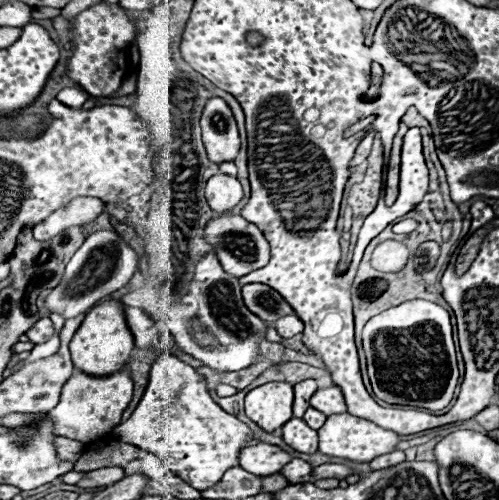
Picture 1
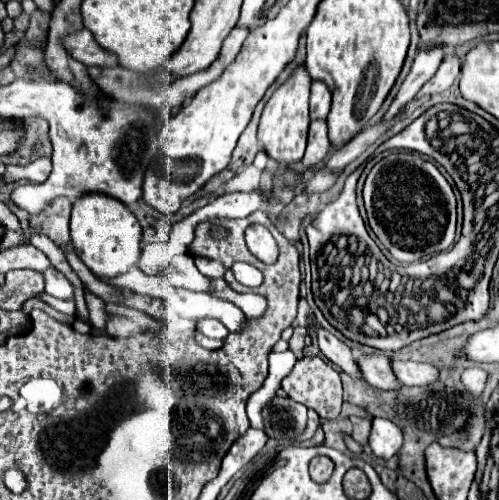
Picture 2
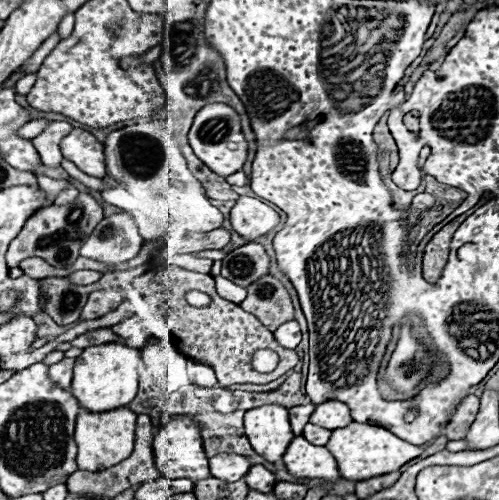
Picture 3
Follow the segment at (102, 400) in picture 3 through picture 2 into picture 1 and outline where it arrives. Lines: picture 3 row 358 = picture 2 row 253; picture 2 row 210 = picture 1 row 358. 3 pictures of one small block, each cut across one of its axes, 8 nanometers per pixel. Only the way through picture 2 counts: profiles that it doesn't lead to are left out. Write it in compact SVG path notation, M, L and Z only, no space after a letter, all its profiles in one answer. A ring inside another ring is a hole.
M104 302L94 306L78 332L74 334L70 342L70 352L72 352L72 362L80 372L86 374L96 374L98 378L104 378L106 374L116 374L116 370L124 370L126 364L130 362L130 354L134 350L134 338L126 326L124 318L124 304L122 302Z

